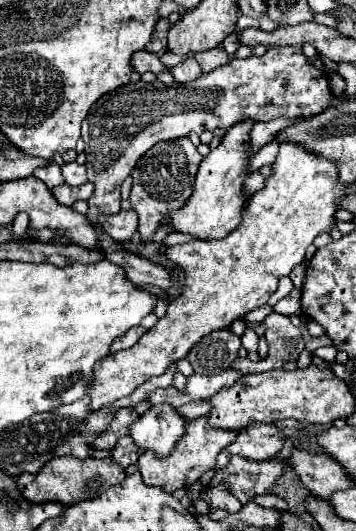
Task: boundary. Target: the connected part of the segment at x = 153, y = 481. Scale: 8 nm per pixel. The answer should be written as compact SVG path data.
M199 417L195 419L185 435L181 437L181 441L175 445L175 449L171 451L169 457L165 459L157 459L153 455L153 451L145 451L141 453L137 465L139 465L139 471L143 475L143 481L147 485L153 485L153 487L161 487L163 491L167 493L175 493L177 489L183 489L191 483L195 483L205 471L213 469L215 463L217 463L217 455L221 449L225 449L231 441L233 441L233 435L237 435L237 431L207 431L205 429L205 417Z

